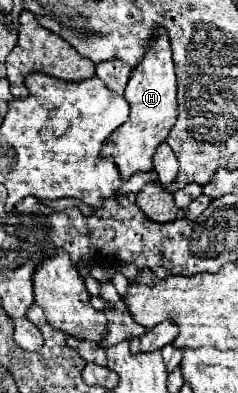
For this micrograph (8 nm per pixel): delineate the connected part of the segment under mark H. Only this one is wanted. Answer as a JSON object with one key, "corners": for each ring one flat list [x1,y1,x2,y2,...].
{"corners":[[159,30,151,48,145,52,141,64,131,72,129,84,125,88,125,100,131,106,129,120,119,126,103,144,101,156,111,156,119,168,121,182,127,182,135,172,151,172,153,156,161,142,167,140,175,120,177,120,177,78,175,64,171,60,169,36,165,30]]}

